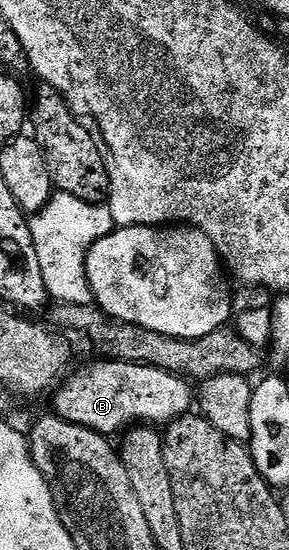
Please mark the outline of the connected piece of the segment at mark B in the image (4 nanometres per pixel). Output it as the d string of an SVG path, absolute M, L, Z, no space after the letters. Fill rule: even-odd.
M99 362L89 367L77 366L55 388L54 411L66 422L112 437L115 431L120 433L133 425L167 425L193 410L194 387L184 376L154 369L150 365Z

